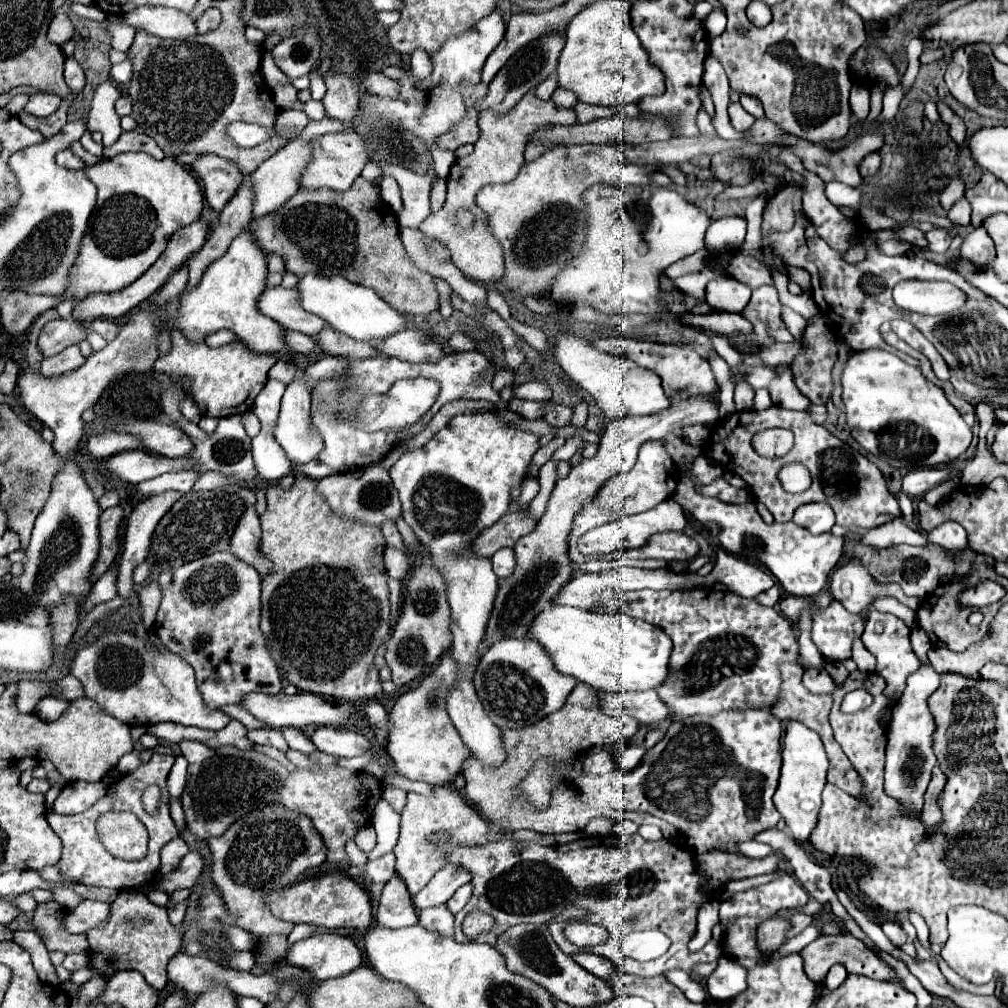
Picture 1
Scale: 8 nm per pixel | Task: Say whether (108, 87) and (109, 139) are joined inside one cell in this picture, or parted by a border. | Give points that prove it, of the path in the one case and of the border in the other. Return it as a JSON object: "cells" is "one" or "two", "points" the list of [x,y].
{"cells":"one","points":[[106,113]]}

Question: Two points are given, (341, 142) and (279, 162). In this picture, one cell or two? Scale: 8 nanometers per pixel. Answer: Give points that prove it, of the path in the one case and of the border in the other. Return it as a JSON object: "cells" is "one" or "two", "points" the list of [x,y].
{"cells":"two","points":[[301,188],[299,184],[300,175],[311,161],[311,140],[319,136],[325,136],[328,133],[348,132],[350,129]]}

